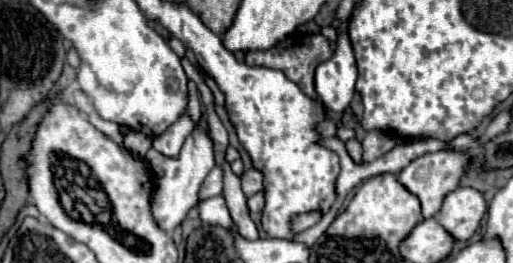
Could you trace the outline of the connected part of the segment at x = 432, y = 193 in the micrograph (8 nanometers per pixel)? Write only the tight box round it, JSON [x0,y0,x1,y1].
[396,151,468,217]

